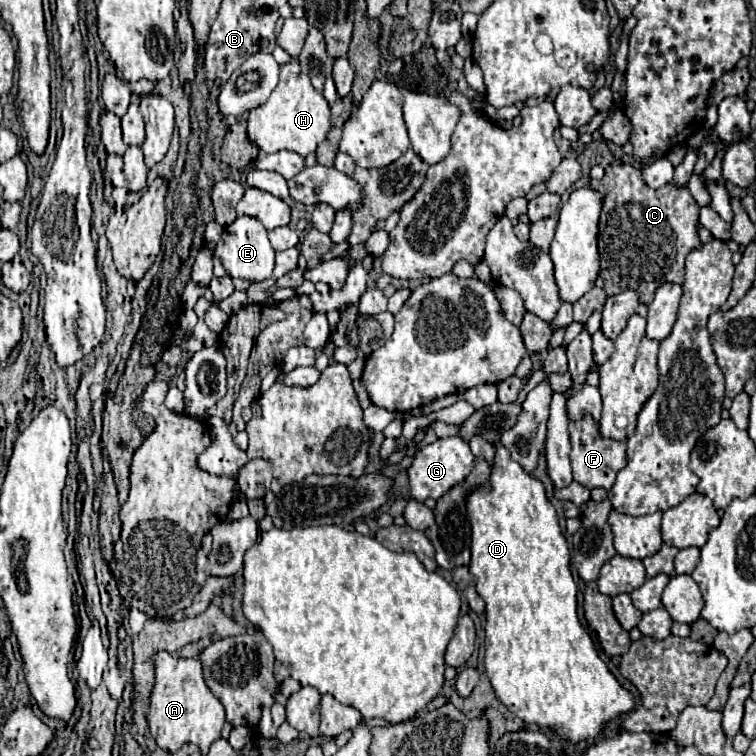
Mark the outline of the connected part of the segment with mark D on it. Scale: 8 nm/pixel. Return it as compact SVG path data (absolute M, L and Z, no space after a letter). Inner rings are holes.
M498 442L496 444L494 462L492 462L492 474L490 474L486 484L482 484L476 492L470 492L466 496L466 512L468 512L468 520L470 520L470 528L472 528L470 574L476 578L476 590L478 590L478 594L486 602L486 628L484 628L484 632L486 632L486 656L484 656L484 668L486 668L486 676L490 678L496 696L500 698L500 702L514 716L522 718L524 722L534 722L534 724L540 724L540 726L554 728L556 734L560 738L564 738L564 740L582 742L582 740L594 738L602 730L602 726L606 722L610 722L612 718L616 718L620 714L626 714L626 712L630 712L634 708L634 696L618 684L614 674L600 660L598 650L596 650L592 638L588 636L588 632L582 628L582 624L578 620L578 612L576 612L576 606L578 606L576 604L576 592L578 592L578 588L576 588L574 578L570 574L570 550L568 550L566 538L564 538L564 534L560 530L560 524L558 524L558 518L556 518L556 510L548 502L548 498L544 494L544 484L538 478L534 478L532 474L524 472L524 468L510 458L508 448Z

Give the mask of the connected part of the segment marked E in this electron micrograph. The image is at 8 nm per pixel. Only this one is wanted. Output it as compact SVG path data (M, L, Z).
M240 216L224 228L222 238L214 248L214 256L232 278L244 278L248 282L262 282L270 278L274 270L274 248L268 240L268 230L252 216Z

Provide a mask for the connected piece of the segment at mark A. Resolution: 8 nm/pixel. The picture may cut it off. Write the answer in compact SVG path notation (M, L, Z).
M158 652L154 656L154 666L156 666L156 684L154 684L148 724L156 744L166 752L176 752L186 742L192 742L200 746L202 754L208 754L210 744L220 738L220 730L226 720L224 720L224 706L204 684L200 660Z

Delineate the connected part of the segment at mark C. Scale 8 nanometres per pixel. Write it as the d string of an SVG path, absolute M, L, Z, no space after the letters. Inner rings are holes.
M614 162L606 168L606 174L602 180L590 180L588 188L604 194L602 200L602 214L600 214L600 234L598 234L598 252L602 260L602 278L604 278L604 292L608 296L618 294L620 290L636 290L642 304L650 304L654 298L654 292L664 282L684 284L684 258L688 250L700 248L698 238L698 210L700 206L692 198L690 190L686 186L666 184L658 190L652 190L646 186L646 182L640 176L640 168L628 162Z

